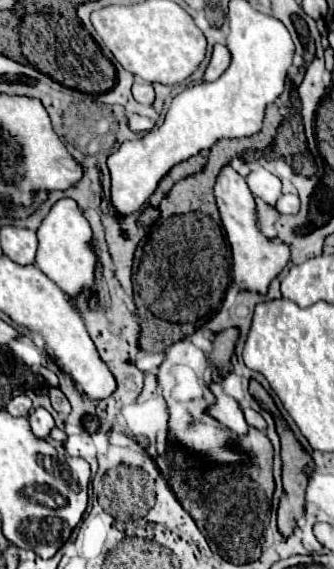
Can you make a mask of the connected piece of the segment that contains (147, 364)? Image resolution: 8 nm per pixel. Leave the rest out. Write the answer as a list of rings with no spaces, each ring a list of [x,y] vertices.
[[[140,351],[136,365],[142,371],[150,371],[150,369],[156,369],[162,363],[162,359],[164,359],[164,353],[146,353],[146,351]]]

